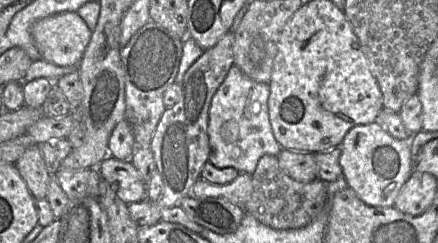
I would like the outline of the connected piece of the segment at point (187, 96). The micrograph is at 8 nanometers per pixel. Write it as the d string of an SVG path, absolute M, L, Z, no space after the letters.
M229 31L190 66L185 73L179 101L164 111L151 140L156 168L163 179L163 192L157 201L144 199L128 204L131 219L138 227L150 226L161 221L164 208L178 206L189 195L194 183L201 178L201 170L209 161L208 136L209 109L219 86L234 65L235 32Z

